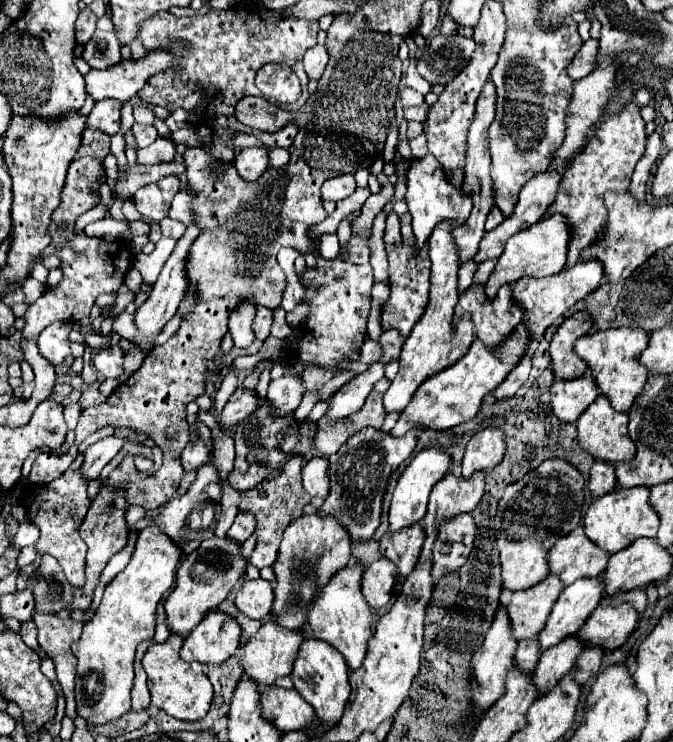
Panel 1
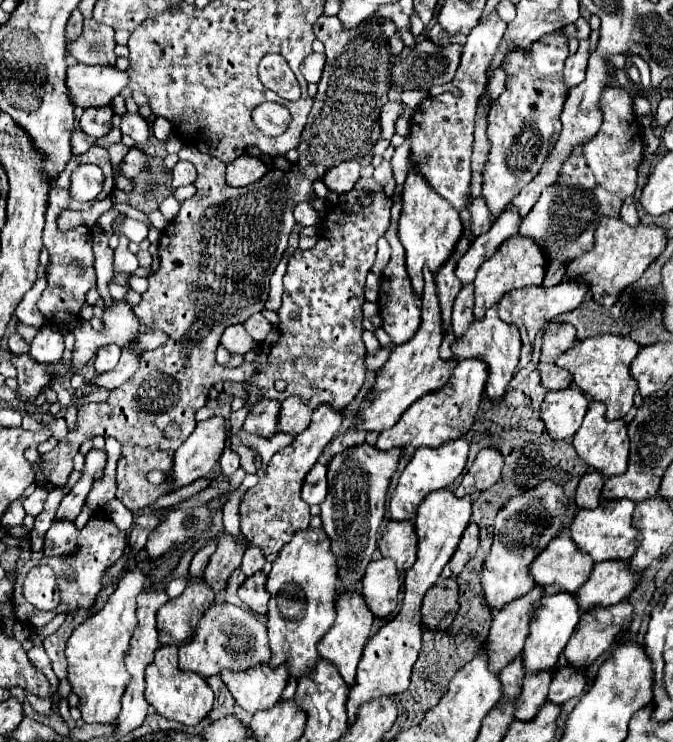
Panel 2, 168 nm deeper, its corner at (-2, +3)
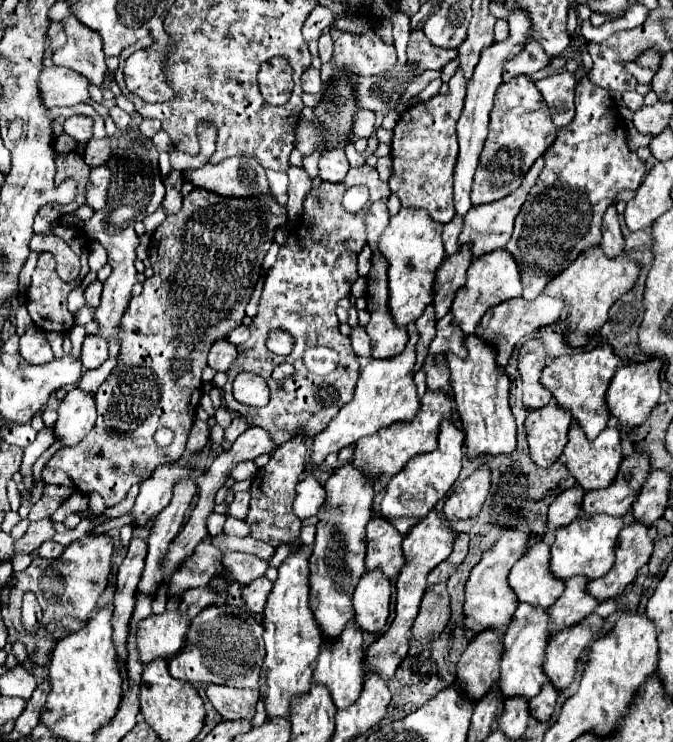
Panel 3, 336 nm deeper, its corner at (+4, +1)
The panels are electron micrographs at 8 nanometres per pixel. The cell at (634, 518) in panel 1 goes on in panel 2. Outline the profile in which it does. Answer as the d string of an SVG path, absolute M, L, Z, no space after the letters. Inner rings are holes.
M604 500L594 510L580 510L570 526L572 542L582 552L590 554L594 562L628 560L636 552L636 546L640 544L640 530L632 528L632 512L634 502L630 500Z

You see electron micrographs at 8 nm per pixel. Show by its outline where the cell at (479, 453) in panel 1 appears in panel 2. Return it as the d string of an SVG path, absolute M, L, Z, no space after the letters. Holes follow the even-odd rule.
M484 448L478 452L472 468L464 474L462 484L456 488L456 496L472 496L476 492L488 490L490 486L494 486L500 480L500 470L502 470L504 458L498 450L494 448Z

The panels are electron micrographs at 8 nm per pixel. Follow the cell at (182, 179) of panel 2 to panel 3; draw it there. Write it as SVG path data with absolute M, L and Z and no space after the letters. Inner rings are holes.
M234 156L218 164L206 164L200 170L186 170L184 180L192 182L196 188L204 188L228 198L244 198L264 194L268 190L264 168L254 158L246 156Z

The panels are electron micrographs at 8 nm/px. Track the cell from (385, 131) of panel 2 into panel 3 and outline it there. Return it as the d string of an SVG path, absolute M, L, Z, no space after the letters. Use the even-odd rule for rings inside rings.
M360 110L354 118L354 132L358 138L370 138L374 134L374 122L376 114L372 110Z

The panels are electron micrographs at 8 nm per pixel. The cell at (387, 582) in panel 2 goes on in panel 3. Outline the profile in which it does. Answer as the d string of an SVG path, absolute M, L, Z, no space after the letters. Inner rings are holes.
M380 568L370 570L360 578L354 590L354 612L362 630L380 632L386 626L390 614L390 594L392 582Z

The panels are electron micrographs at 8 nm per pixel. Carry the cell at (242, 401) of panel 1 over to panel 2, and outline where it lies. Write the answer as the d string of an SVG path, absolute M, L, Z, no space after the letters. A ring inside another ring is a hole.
M214 416L198 422L190 438L174 452L172 460L172 492L204 478L212 472L226 448L226 420Z

